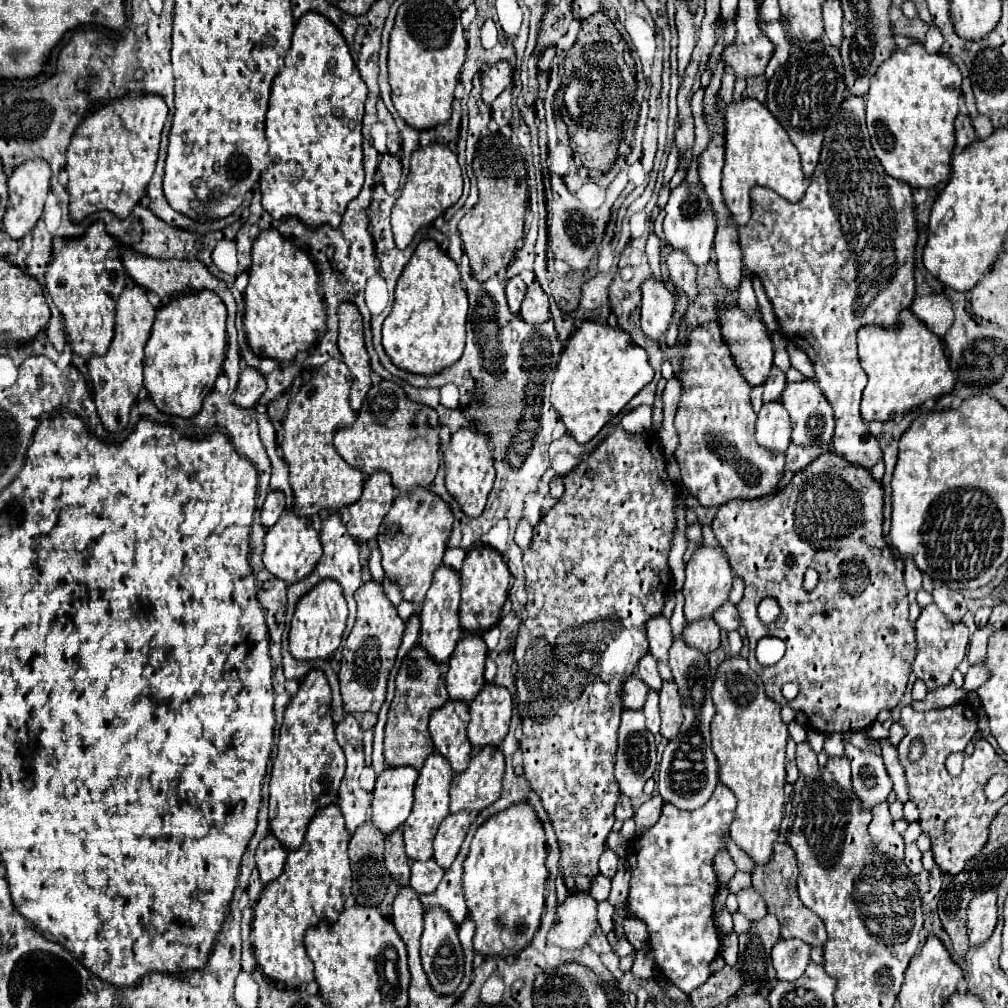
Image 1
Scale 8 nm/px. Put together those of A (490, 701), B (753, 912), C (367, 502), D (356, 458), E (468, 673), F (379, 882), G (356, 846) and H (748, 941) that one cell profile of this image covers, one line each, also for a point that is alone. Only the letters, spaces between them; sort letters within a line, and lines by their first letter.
A
B
C
D
E
F G
H

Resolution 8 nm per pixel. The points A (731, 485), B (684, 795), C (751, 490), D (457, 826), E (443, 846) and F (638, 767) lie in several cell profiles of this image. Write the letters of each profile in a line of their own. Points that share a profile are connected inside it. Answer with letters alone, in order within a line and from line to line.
A C
B
D E
F

